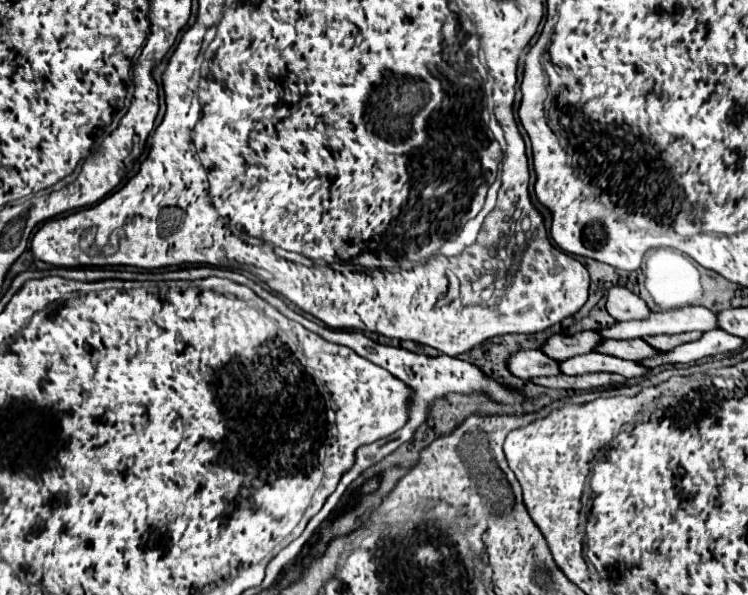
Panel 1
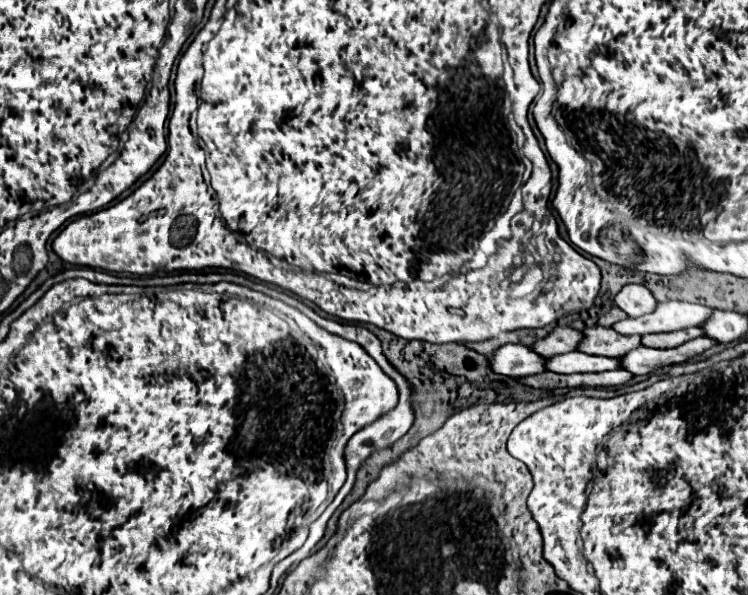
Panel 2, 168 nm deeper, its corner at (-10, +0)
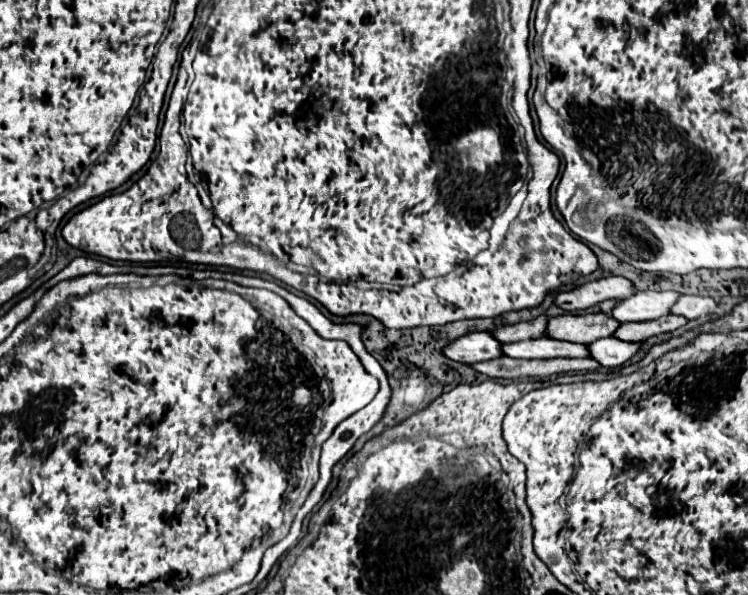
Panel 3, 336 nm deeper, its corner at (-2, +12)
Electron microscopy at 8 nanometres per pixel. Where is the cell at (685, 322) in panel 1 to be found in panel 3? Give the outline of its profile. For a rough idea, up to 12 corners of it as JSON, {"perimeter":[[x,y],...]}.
{"perimeter":[[646,290],[612,310],[618,322],[642,322],[670,314],[680,294]]}

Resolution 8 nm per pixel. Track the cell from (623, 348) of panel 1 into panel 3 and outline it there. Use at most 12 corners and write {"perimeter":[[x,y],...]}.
{"perimeter":[[606,314],[550,318],[546,336],[590,344],[620,324]]}

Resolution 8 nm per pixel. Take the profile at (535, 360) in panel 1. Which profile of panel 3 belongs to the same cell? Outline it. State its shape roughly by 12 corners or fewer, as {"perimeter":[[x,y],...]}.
{"perimeter":[[470,332],[444,348],[444,356],[476,364],[502,356],[488,332]]}

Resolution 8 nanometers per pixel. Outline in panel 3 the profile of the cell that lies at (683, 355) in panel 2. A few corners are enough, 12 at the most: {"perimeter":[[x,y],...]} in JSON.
{"perimeter":[[614,340],[588,344],[600,366],[618,368],[638,352],[640,344]]}

